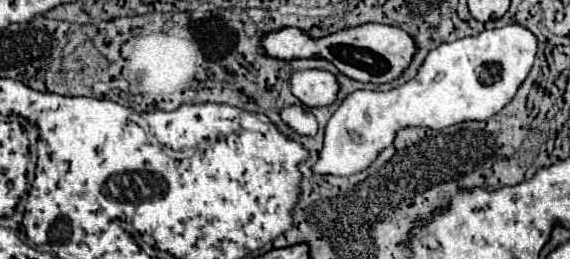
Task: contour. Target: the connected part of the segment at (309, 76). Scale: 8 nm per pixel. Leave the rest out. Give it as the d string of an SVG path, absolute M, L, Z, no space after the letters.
M296 71L290 79L290 89L306 107L322 107L334 103L338 83L330 71Z

